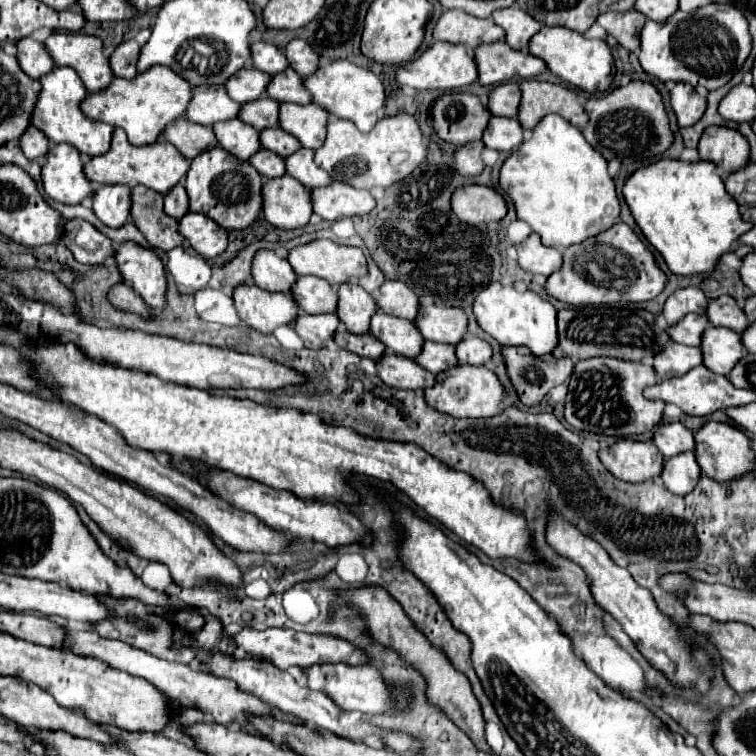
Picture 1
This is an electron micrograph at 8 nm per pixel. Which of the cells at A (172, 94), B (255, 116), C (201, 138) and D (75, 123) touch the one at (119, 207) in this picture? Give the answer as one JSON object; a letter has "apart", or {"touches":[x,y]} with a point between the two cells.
{"A":"apart","B":"apart","C":"apart","D":"apart"}

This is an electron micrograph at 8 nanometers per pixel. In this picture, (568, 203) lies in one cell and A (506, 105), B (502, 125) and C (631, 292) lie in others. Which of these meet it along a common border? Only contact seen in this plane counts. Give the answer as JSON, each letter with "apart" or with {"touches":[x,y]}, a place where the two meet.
{"A":"apart","B":{"touches":[518,145]},"C":{"touches":[589,236]}}

